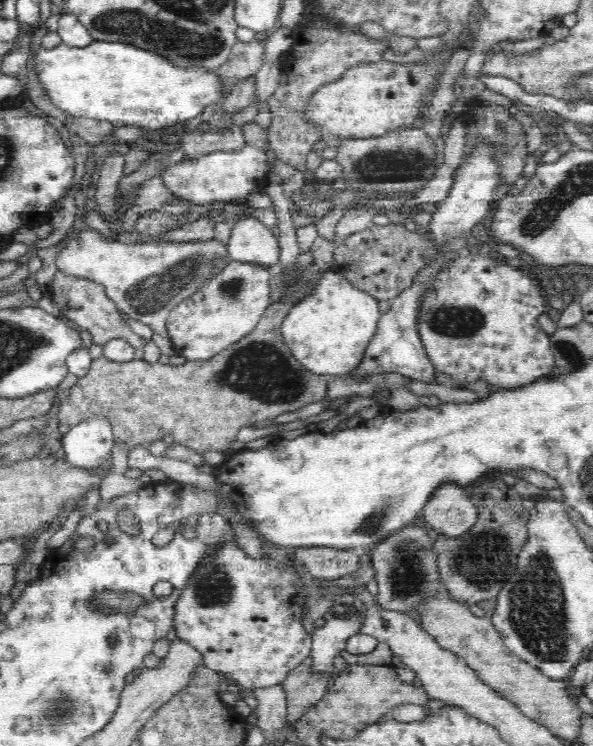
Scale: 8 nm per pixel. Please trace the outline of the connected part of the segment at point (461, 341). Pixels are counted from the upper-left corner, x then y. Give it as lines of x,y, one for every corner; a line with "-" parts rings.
486,250
476,254
463,253
446,261
433,276
429,285
423,290
419,298
419,307
417,308
418,324
416,324
416,328
419,330
419,338
422,339
424,350
435,370
444,374
451,374
453,378
457,378
457,382
462,387
465,387
466,384
478,382
478,380
484,380
489,387
514,388
514,384
526,384
526,380
538,380
538,376
552,375
556,368
555,358
551,349
550,335
544,332
538,326
538,322
536,322
536,318
544,312
544,302
542,302
543,298
540,296
540,289
532,286
530,279
532,278
528,278
526,274
510,268
510,264
506,264
504,260
497,258
496,254
490,256

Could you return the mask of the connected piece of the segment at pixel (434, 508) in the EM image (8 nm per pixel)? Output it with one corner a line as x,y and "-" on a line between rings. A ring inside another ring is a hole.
444,484
438,488
438,491
434,492
432,498
425,504
422,512
424,512
426,522
432,526
432,530
436,530
434,535
446,536
448,539
456,539
458,536
465,535
478,520
477,510
470,501
469,493
453,484

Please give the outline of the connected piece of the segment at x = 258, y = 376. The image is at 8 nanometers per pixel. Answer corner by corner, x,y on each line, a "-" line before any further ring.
282,301
271,302
255,331
208,360
186,361
172,366
159,362
150,364
144,359
121,363
104,356
94,359
90,370
77,380
68,396
60,402
57,418
61,424
72,427
86,418
103,416
112,425
115,440
124,442
128,448
143,446
149,449
156,439
162,440
166,434
172,434
174,443
196,452
224,452
232,441
237,440
236,434
242,426
270,423
280,414
294,412
326,397
326,388
333,375
316,375
296,361
289,348
273,347
274,341
282,336
282,322
292,307
292,304

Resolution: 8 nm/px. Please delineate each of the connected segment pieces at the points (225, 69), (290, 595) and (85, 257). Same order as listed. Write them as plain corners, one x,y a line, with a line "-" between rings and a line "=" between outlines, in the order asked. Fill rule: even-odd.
237,42
237,44
233,47
232,54
230,54
230,58
225,64
222,64
218,69
219,74
223,76
223,80
225,80
225,86
227,86
227,92
224,94
224,98
229,93
232,93
234,86
240,81
244,80
246,77
255,76
262,68
265,63
265,44
264,42
=
220,542
210,554
203,558
203,562
199,568
194,570
187,578
186,589
183,589
182,595
179,597
178,603
174,604
173,616
171,618
171,626
177,632
177,638
186,642
189,646
194,647
202,657
204,665
221,674
227,681
235,683
238,687
257,689
266,688
274,685
280,685
288,676
288,673
297,668
302,662
311,656
311,646
313,635
308,634
302,627
300,614
303,611
304,602
306,602
306,594
304,594
304,586
300,582
300,578
296,574
284,572
278,561
268,560
266,553
262,552
260,558
252,558
246,554
245,550
238,547
234,542
=
80,230
76,238
58,256
58,272
80,278
90,278
102,284
108,298
113,300
126,320
142,322
152,329
150,340
161,350
161,354
172,356
173,349
167,334
167,321
170,311
196,290
204,286
209,275
209,261
216,255
228,254
226,244
210,239
207,241
166,242
126,244
106,242
94,230

